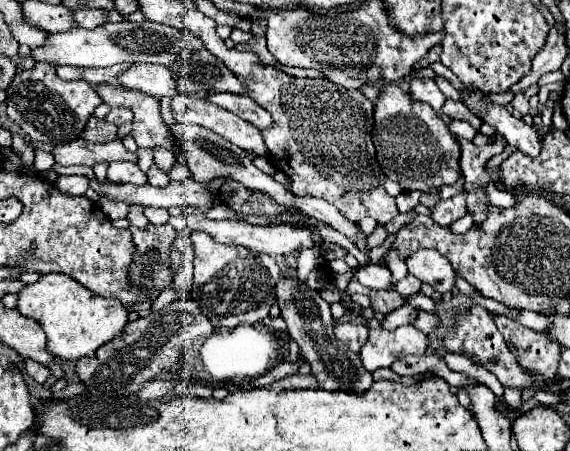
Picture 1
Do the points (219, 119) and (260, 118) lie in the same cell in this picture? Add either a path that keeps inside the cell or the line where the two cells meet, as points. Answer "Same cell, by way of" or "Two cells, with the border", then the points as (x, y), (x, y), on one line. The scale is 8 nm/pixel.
Two cells, with the border (208, 99), (210, 102), (220, 106), (220, 108), (233, 112), (237, 117), (242, 118), (246, 122), (251, 122), (256, 128), (263, 131)

